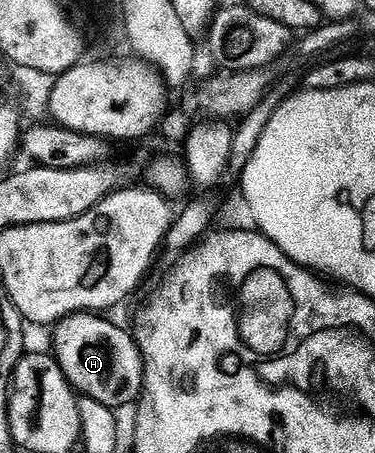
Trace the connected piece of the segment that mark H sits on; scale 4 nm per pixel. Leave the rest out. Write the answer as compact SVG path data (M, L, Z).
M72 313L68 317L61 317L54 326L56 334L52 337L52 345L56 362L60 364L60 370L66 375L77 394L90 397L110 407L113 411L120 411L123 405L128 405L140 395L144 386L144 356L140 353L131 332L119 329L112 321L107 321L107 316L94 313Z

